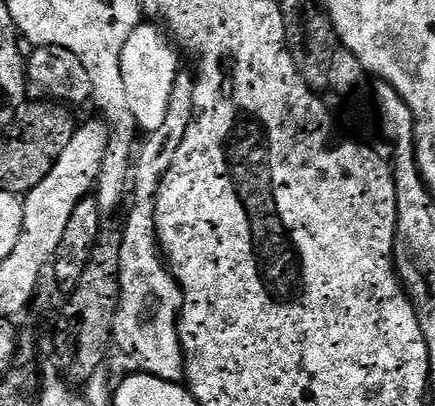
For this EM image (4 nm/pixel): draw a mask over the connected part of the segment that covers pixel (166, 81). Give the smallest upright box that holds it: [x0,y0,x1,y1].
[121,21,181,132]

